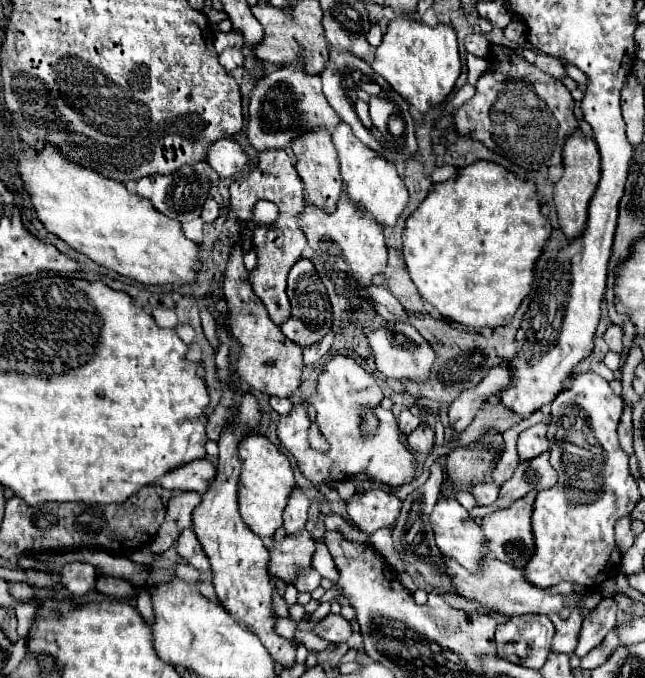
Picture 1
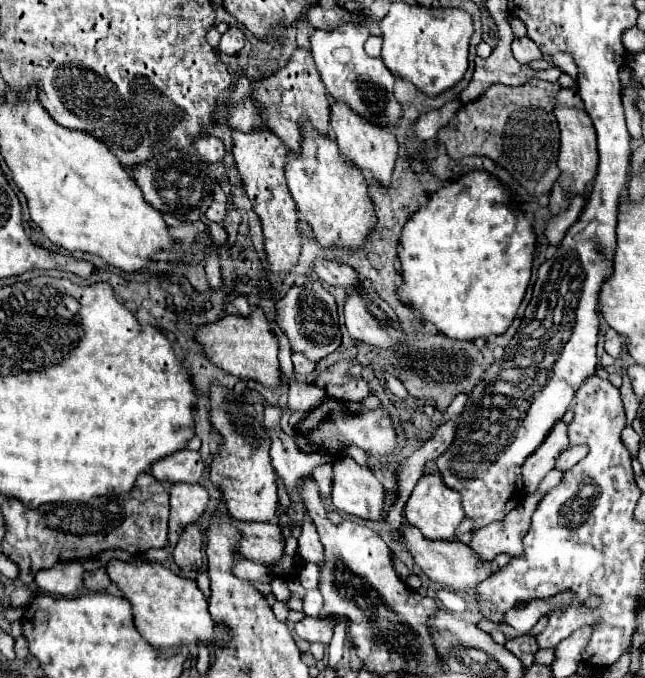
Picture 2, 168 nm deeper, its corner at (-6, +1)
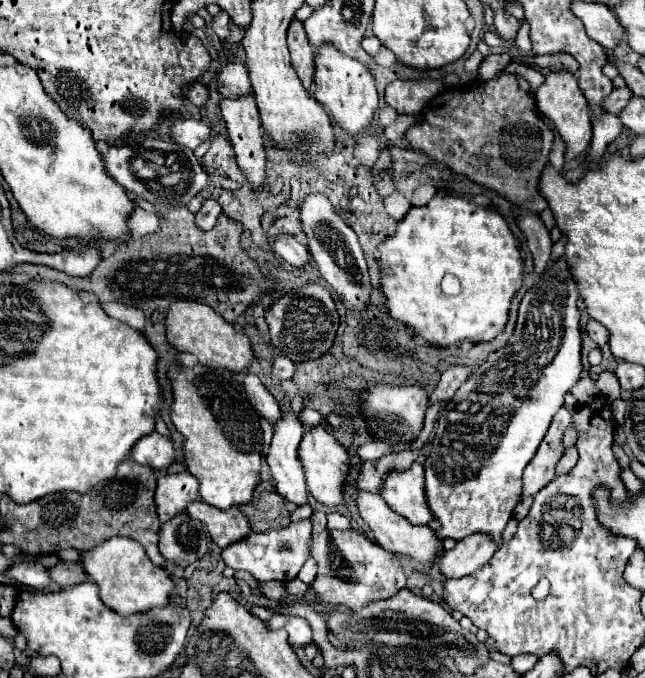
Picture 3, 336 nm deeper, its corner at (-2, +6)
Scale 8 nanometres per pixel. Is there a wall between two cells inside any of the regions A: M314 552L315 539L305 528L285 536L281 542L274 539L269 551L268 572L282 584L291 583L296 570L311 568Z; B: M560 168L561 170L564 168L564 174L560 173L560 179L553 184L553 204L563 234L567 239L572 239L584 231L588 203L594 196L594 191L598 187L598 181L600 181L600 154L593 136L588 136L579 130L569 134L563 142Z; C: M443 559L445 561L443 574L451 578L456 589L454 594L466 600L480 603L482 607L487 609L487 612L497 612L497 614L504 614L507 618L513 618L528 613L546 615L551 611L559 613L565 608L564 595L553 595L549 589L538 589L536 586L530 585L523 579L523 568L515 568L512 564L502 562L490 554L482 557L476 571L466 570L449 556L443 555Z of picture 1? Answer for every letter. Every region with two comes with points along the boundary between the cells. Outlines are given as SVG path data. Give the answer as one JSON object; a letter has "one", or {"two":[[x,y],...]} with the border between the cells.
{"A":"one","B":"one","C":"one"}

